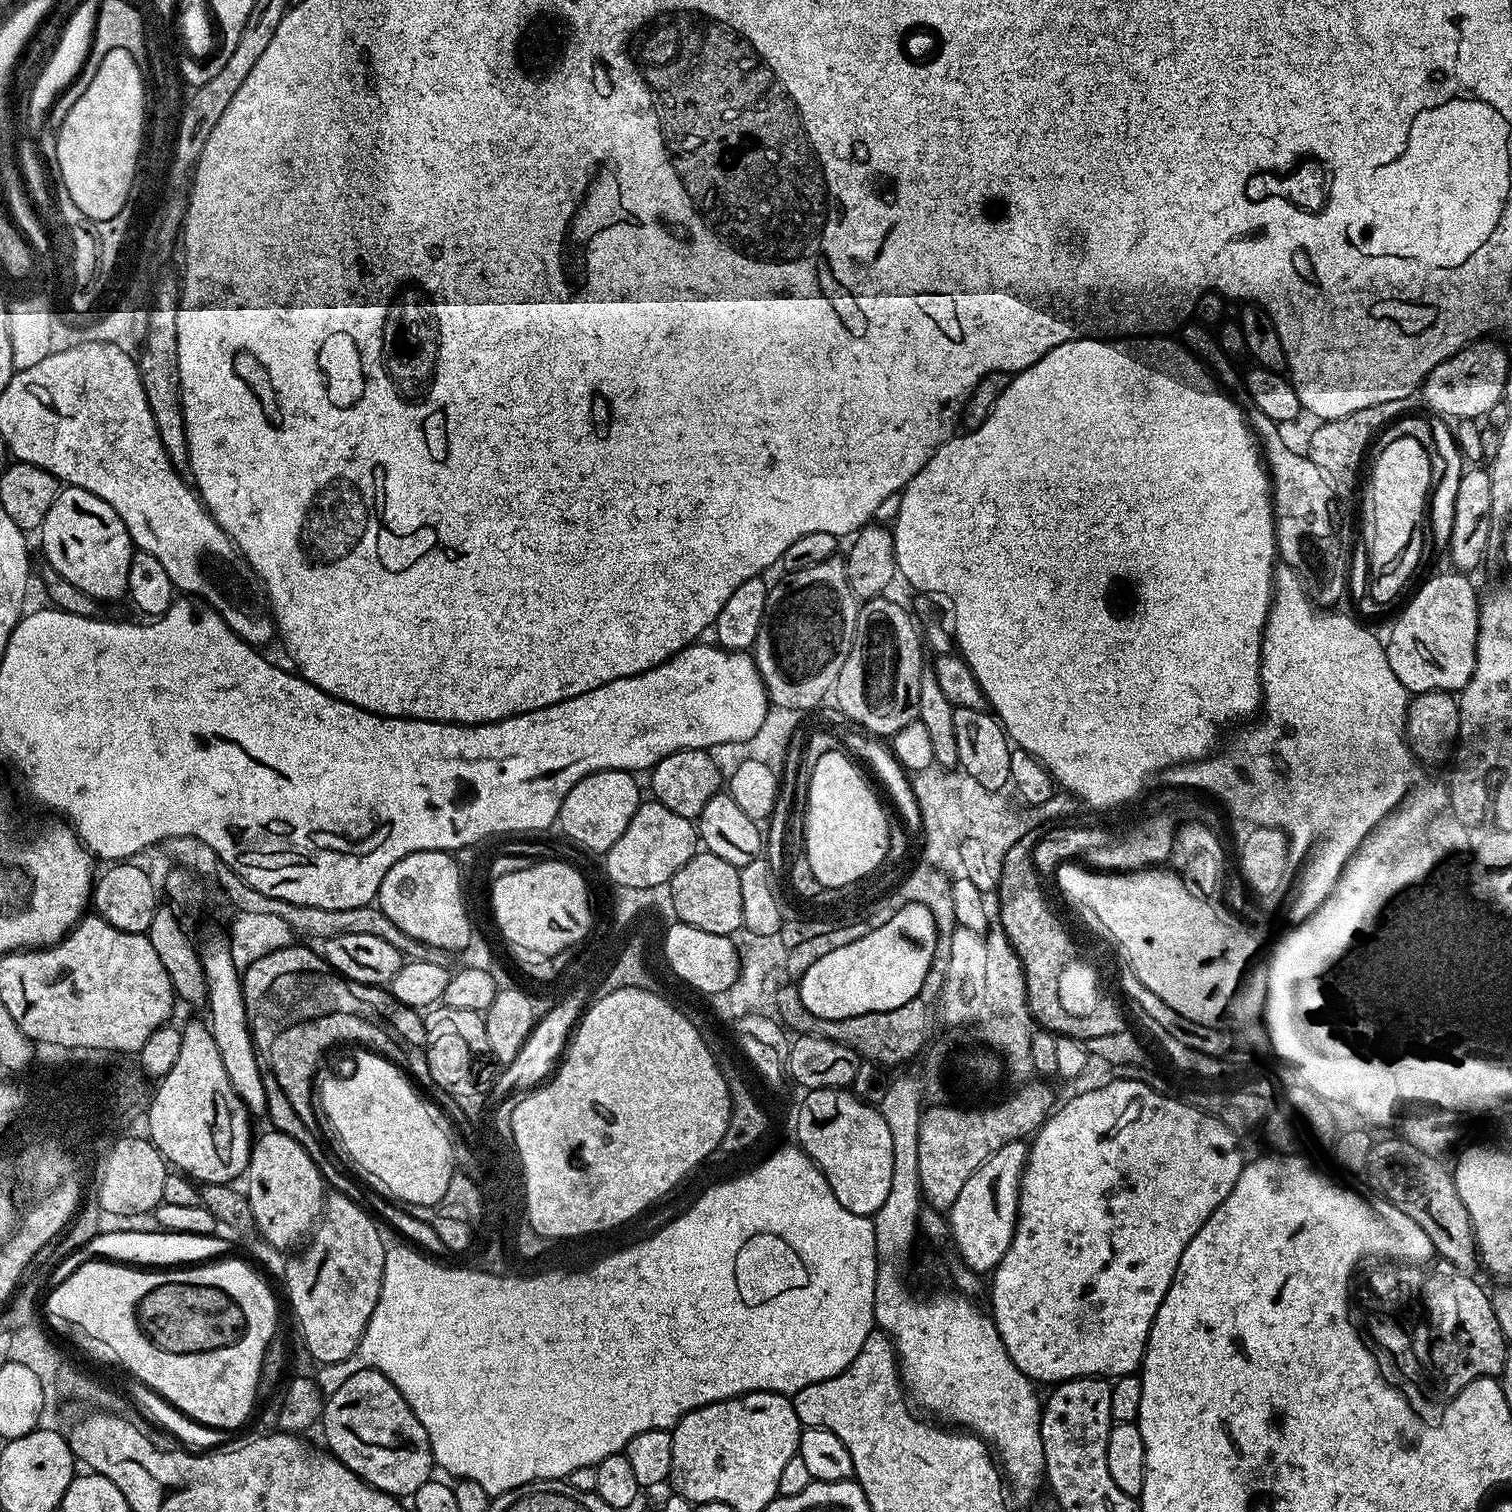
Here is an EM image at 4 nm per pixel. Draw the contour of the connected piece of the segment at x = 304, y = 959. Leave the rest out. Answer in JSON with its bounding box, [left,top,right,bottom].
[242,946,428,1080]

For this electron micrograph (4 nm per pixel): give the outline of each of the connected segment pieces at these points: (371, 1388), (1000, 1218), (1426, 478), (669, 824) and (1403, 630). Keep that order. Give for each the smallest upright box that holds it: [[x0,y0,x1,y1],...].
[[323,1368,433,1498],[946,1140,1029,1273],[1364,436,1434,604],[603,798,697,890],[1386,570,1481,694]]

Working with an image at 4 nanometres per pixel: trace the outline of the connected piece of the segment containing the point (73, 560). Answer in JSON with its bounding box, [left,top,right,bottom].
[38,487,134,602]

